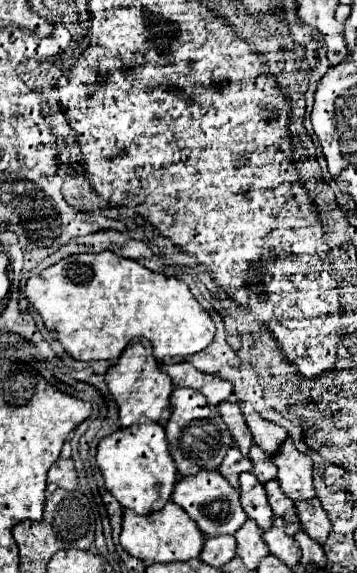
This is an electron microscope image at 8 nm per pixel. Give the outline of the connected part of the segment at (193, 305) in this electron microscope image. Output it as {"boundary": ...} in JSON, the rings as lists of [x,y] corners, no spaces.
{"boundary":[[[103,251],[97,255],[71,255],[43,269],[41,273],[31,275],[27,281],[27,299],[31,307],[43,317],[45,325],[57,335],[57,339],[63,343],[69,355],[79,361],[115,361],[119,359],[127,343],[135,337],[145,337],[151,341],[157,361],[163,361],[167,357],[185,359],[207,349],[215,337],[215,323],[211,321],[209,313],[201,307],[201,303],[191,295],[189,287],[183,281],[175,277],[165,277],[157,271],[149,271],[137,261],[119,257],[111,251]]]}

